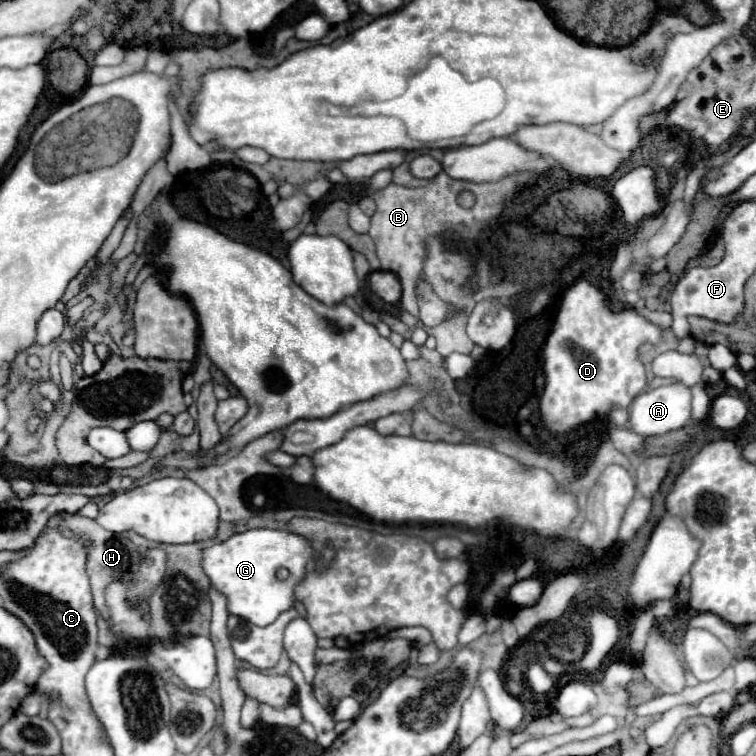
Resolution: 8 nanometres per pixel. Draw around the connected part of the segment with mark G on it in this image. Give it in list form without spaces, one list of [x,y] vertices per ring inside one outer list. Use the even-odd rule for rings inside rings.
[[[246,530],[234,534],[224,542],[216,542],[202,552],[202,572],[210,578],[210,584],[226,596],[228,612],[248,620],[254,626],[272,624],[284,610],[294,606],[294,586],[304,578],[308,560],[316,558],[318,570],[326,568],[334,558],[334,550],[326,548],[316,552],[308,540],[288,530]],[[288,568],[290,578],[278,580],[276,570]]]

